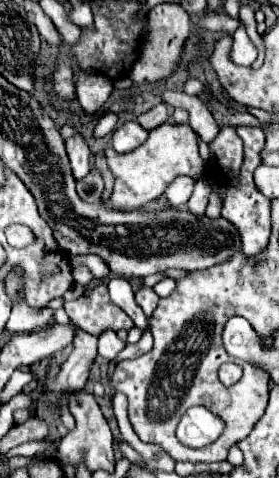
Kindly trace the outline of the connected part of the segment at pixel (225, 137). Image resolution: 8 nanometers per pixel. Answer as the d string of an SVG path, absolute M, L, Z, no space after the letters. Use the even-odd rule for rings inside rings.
M220 126L220 134L210 144L210 154L220 166L228 170L240 168L240 162L244 160L244 152L242 152L242 142L232 126Z

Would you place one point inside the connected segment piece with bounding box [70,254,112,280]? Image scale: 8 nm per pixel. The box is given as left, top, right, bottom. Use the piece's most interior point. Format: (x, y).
(99, 268)

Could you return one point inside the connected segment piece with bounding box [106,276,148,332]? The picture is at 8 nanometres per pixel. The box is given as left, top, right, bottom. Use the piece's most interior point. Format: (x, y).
(121, 292)

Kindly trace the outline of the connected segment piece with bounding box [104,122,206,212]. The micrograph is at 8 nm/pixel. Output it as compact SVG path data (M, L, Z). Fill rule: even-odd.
M168 122L154 128L148 140L136 150L128 154L118 154L112 148L106 148L104 156L110 172L114 174L114 188L106 206L120 212L132 212L156 200L158 196L162 196L166 186L178 176L190 176L194 180L200 180L206 172L206 162L198 154L196 132L190 126L174 126Z

